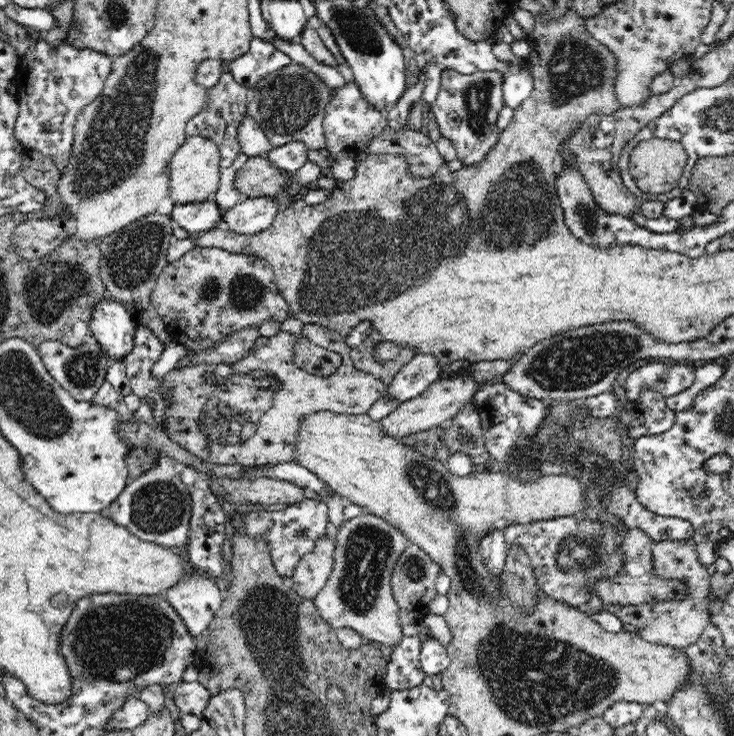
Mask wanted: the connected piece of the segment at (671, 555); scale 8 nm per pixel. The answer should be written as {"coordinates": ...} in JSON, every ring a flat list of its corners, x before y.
{"coordinates":[[682,539,681,541,664,540,655,542,652,547,653,564,657,576,665,580,678,580,684,582,689,588,684,600,660,600,660,602,651,602,651,604,637,606,610,605,606,609,622,622,623,631,628,631,640,635,646,642,659,644,662,646,673,646,674,648,684,648,694,644,709,624,710,611,708,611,708,601,711,593,710,580,712,571,700,563,696,543,692,539]]}

